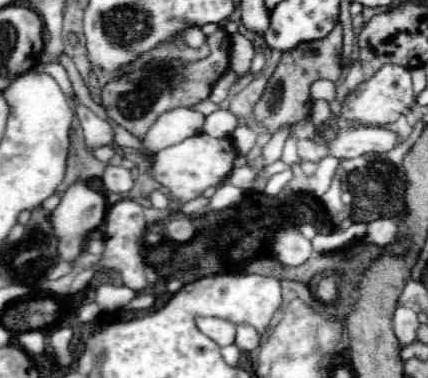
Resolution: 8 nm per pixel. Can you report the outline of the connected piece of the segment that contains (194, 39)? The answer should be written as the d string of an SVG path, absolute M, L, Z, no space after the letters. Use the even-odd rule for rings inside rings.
M191 25L191 27L183 29L183 39L185 39L187 45L191 45L191 47L199 47L199 45L205 41L205 35L203 35L201 27Z

